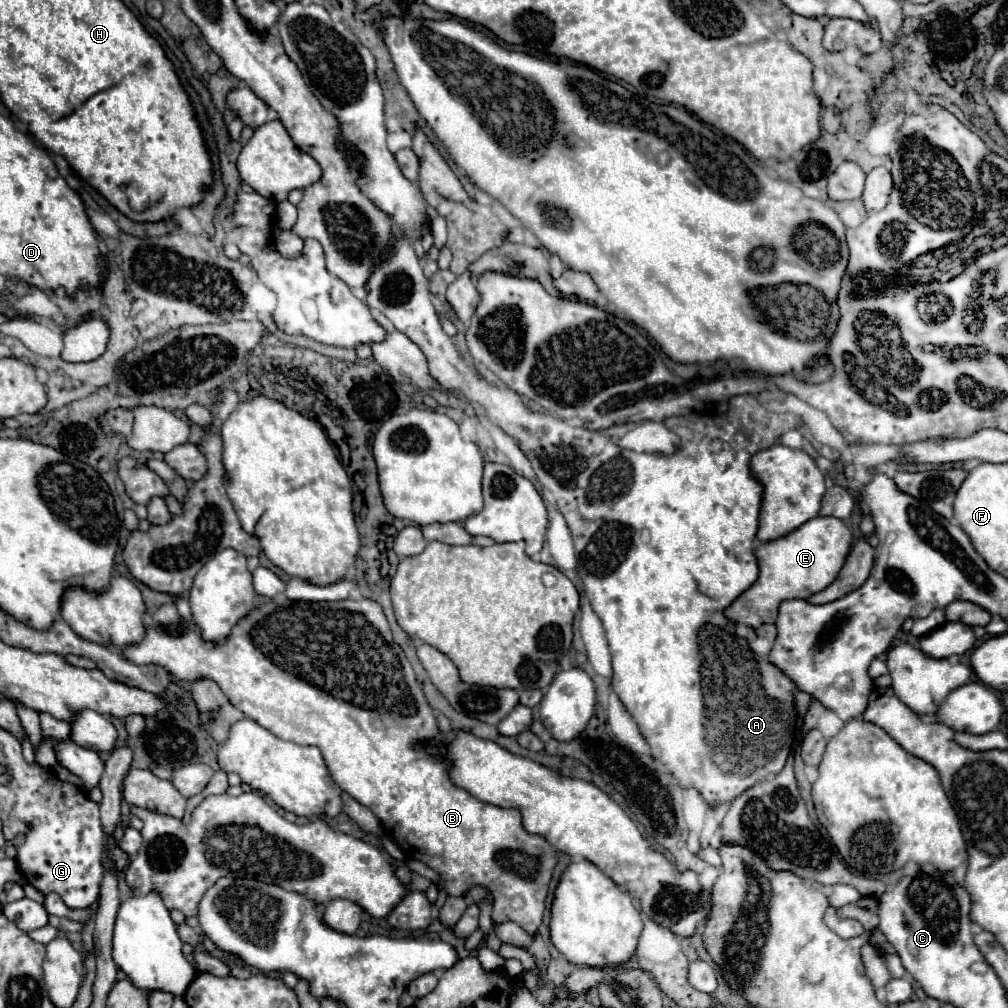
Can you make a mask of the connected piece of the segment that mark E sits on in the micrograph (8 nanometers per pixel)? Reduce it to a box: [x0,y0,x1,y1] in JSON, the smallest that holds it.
[725,516,851,628]

